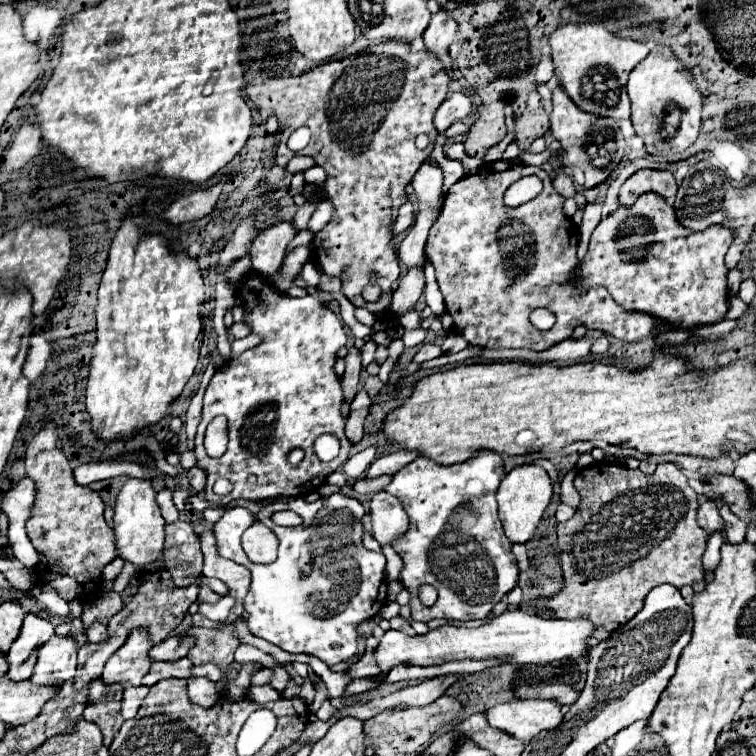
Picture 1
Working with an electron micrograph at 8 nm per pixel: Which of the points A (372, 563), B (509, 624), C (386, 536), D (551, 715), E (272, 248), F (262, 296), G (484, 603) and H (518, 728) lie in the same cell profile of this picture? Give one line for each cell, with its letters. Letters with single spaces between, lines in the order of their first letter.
A
B
C
D H
E
F
G

